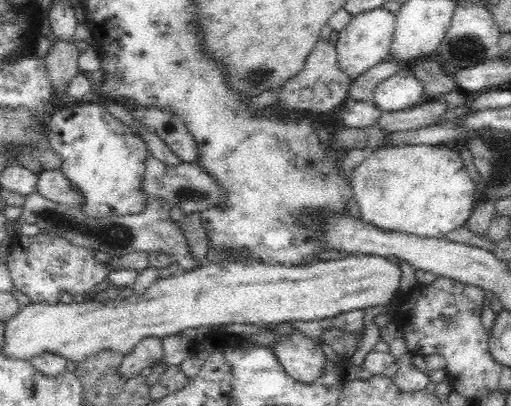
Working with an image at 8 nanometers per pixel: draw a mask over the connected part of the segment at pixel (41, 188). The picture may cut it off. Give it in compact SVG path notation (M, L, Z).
M45 170L38 173L36 192L54 203L62 203L76 208L80 208L84 204L82 193L59 170Z

